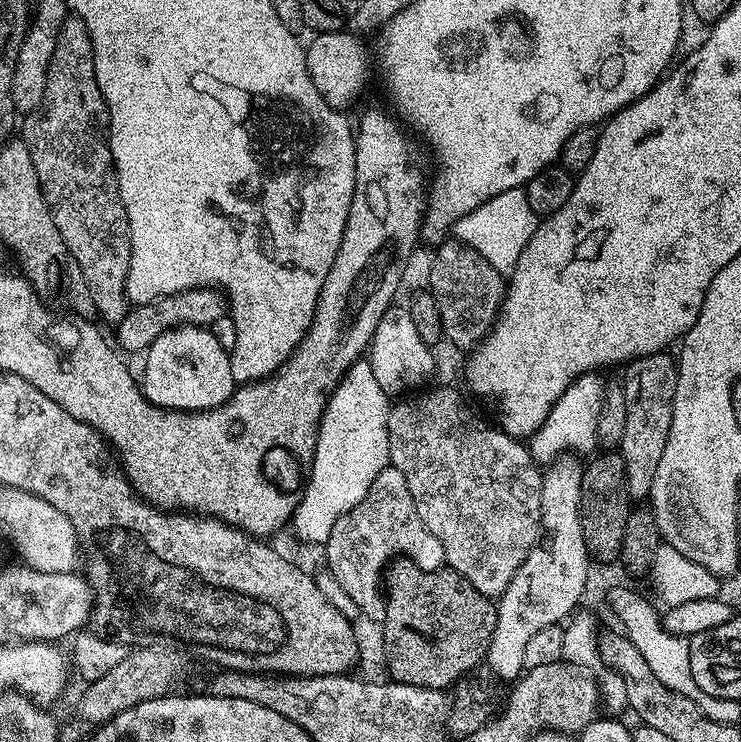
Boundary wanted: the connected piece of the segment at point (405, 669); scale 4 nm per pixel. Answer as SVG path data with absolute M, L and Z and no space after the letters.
M403 558L393 560L387 573L383 612L384 656L388 659L388 672L392 675L389 677L397 684L413 684L419 688L451 689L461 676L487 657L496 625L496 604L474 590L466 578L451 570L427 572L414 561Z

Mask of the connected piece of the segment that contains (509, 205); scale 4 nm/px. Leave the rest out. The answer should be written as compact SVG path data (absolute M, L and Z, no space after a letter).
M515 188L490 198L485 204L466 214L454 225L454 232L465 244L478 250L482 258L486 258L486 262L494 266L494 270L508 274L513 268L504 260L504 256L500 256L500 248L516 248L518 255L521 255L526 242L530 242L537 223L537 214L534 210L530 210L530 202L526 202L524 189Z

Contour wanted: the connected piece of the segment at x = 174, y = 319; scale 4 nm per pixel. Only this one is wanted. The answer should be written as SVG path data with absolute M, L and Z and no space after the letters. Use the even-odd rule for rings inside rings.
M191 288L175 292L169 296L154 299L148 304L129 307L128 315L118 325L121 344L119 347L125 353L143 353L159 336L170 330L175 328L208 328L224 315L226 315L226 300L215 288Z

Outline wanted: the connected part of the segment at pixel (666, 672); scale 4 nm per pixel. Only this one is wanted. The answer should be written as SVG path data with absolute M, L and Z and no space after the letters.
M603 565L590 566L586 574L584 600L598 606L603 614L601 623L607 629L619 628L628 640L634 642L646 662L650 663L650 670L657 675L658 680L676 691L688 690L693 687L690 674L689 639L687 637L671 635L664 630L661 615L655 612L653 606L638 592L620 584L614 584L604 589Z

